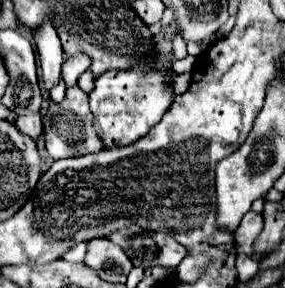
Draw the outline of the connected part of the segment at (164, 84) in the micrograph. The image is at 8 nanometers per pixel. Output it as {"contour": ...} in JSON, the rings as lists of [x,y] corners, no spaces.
{"contour":[[[176,23],[162,27],[154,35],[156,59],[134,65],[130,69],[108,69],[96,79],[96,87],[90,93],[90,109],[94,113],[96,131],[104,139],[106,147],[130,145],[144,137],[172,105],[172,39],[180,29]]]}

